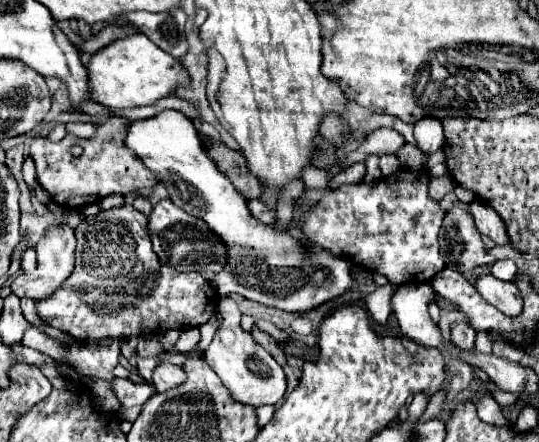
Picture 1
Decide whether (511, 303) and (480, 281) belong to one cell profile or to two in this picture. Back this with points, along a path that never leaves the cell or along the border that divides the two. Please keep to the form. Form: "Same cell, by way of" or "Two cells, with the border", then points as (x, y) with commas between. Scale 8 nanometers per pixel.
Same cell, by way of (497, 287)

